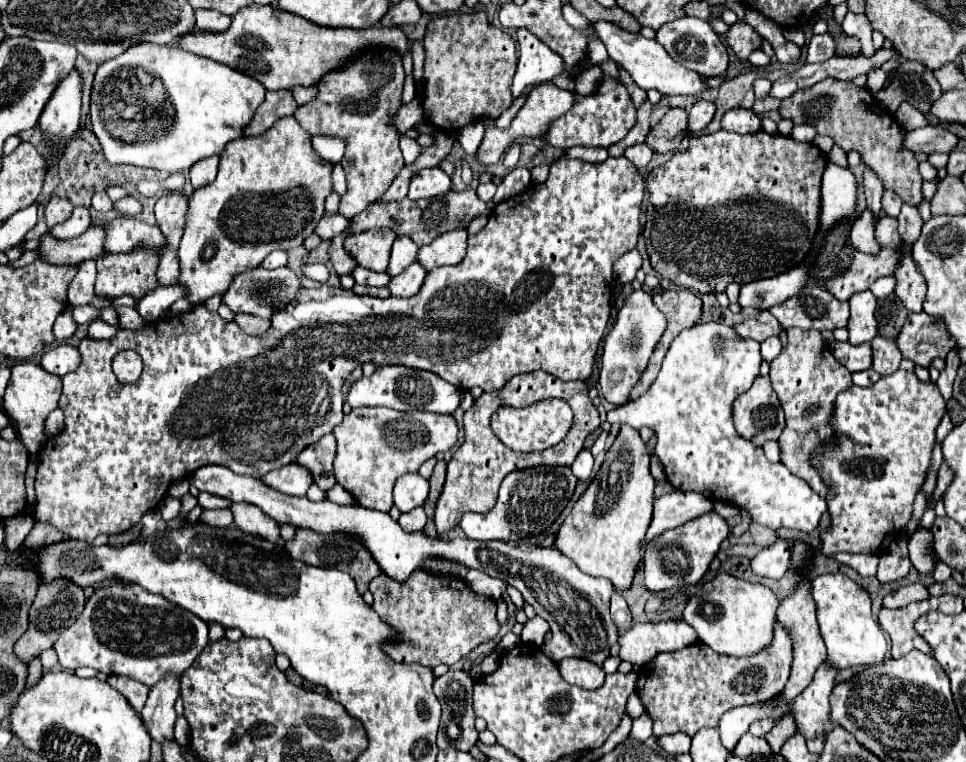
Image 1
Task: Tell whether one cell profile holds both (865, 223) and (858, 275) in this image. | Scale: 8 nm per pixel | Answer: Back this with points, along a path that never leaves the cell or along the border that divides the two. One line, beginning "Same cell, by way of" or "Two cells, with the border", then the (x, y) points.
Two cells, with the border (854, 249), (867, 254), (876, 254), (879, 251), (880, 246), (875, 240), (874, 229), (876, 228), (876, 223), (886, 215)

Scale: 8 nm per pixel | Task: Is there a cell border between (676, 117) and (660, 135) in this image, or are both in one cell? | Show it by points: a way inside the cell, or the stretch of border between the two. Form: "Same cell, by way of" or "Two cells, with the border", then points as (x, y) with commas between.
Same cell, by way of (666, 125)

